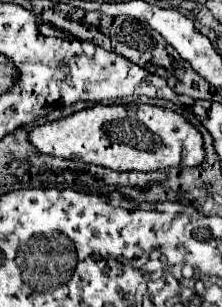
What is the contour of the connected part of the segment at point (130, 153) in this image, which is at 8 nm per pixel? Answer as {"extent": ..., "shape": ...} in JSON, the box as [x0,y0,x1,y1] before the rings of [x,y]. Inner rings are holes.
{"extent":[29,103,205,171],"shape":[[[133,103],[133,105],[93,105],[57,121],[35,125],[29,141],[45,155],[79,159],[109,167],[113,171],[155,171],[161,167],[195,167],[205,159],[201,133],[179,113]]]}

